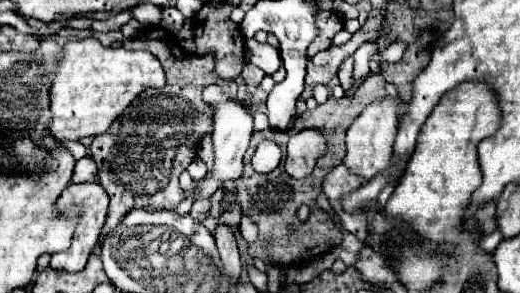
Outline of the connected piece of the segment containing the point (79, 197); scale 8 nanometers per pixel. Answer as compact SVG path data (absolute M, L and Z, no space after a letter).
M87 182L87 184L69 184L63 194L59 196L57 200L57 208L59 210L69 210L73 206L81 206L83 212L75 224L75 232L73 232L73 238L71 238L71 246L69 250L65 252L59 252L59 254L53 254L51 256L51 268L55 270L65 270L65 272L79 272L85 268L87 264L87 258L89 254L93 252L99 236L101 236L101 228L103 228L103 222L107 218L107 210L109 210L109 196L105 194L103 186L97 184L97 182Z

